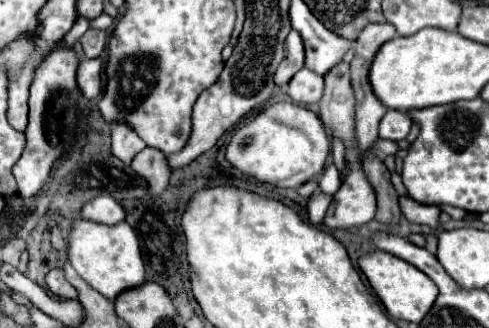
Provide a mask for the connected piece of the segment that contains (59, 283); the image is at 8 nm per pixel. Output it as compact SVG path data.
M50 270L46 276L46 286L52 294L60 294L62 298L76 298L76 290L66 282L62 270Z

